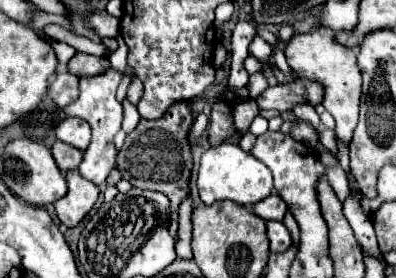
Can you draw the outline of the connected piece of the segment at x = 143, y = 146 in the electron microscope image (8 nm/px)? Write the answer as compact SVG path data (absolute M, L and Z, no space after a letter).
M176 102L168 114L160 120L140 120L138 126L126 136L126 142L122 150L118 152L118 170L124 180L128 180L134 188L146 188L146 190L158 190L170 198L170 234L176 236L178 230L178 204L186 198L190 192L190 172L192 172L192 152L188 144L188 130L192 126L192 108L188 102Z

